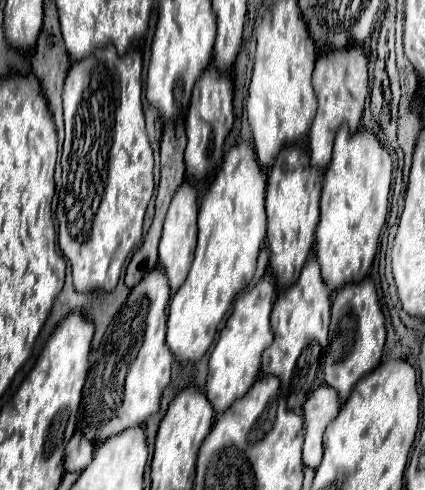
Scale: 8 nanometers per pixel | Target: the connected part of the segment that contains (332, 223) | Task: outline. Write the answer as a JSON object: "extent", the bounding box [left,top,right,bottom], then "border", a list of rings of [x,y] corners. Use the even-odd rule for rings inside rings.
{"extent":[316,127,392,291],"border":[[[340,127],[336,133],[332,163],[324,175],[320,223],[316,229],[316,257],[322,267],[322,279],[330,291],[366,277],[374,261],[380,231],[388,213],[390,179],[392,157],[380,145],[376,135],[358,129],[348,137],[346,127]]]}

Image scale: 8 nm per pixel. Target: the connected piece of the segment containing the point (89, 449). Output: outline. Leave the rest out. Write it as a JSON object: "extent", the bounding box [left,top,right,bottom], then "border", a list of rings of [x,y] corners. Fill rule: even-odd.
{"extent":[64,427,94,473],"border":[[[78,427],[76,433],[72,435],[70,443],[66,445],[66,451],[64,451],[66,471],[80,473],[82,469],[86,469],[86,465],[92,461],[92,453],[94,453],[94,443],[90,439],[86,439],[82,429]]]}

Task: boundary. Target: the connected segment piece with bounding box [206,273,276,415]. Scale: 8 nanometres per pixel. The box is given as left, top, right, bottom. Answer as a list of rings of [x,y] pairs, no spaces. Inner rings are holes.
[[[264,273],[264,277],[250,291],[238,295],[236,301],[232,303],[226,325],[220,331],[214,351],[208,359],[206,397],[210,399],[218,415],[222,415],[232,401],[244,397],[250,385],[258,379],[262,351],[268,347],[268,343],[272,343],[272,329],[268,317],[274,299],[276,299],[276,283],[270,273]]]

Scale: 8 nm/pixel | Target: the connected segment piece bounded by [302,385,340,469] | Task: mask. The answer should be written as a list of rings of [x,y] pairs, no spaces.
[[[320,385],[312,395],[308,395],[302,413],[304,413],[304,425],[306,425],[306,441],[302,449],[302,461],[316,469],[322,461],[322,435],[326,425],[338,415],[340,411],[340,401],[338,393],[328,387]]]

